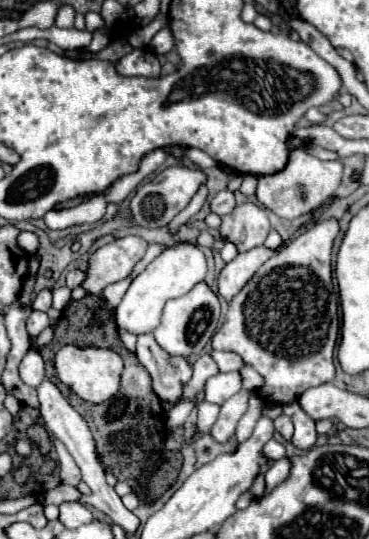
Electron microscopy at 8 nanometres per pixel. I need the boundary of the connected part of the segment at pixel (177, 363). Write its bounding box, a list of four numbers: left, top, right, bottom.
[137,334,193,400]

